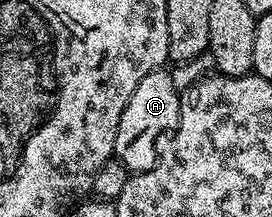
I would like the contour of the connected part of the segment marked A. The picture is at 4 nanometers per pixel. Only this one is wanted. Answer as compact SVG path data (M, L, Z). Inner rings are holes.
M168 70L151 72L146 74L146 78L142 78L142 82L138 82L138 90L130 94L130 102L126 102L126 110L122 110L118 134L114 138L115 159L119 160L129 173L145 172L155 166L162 137L171 133L180 120L181 95L181 89L176 89Z

